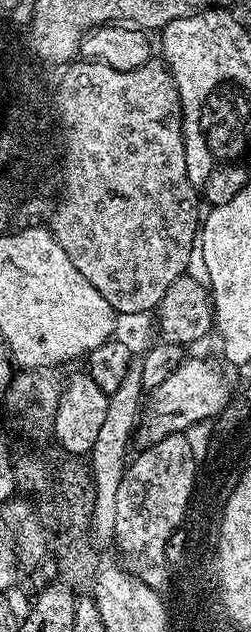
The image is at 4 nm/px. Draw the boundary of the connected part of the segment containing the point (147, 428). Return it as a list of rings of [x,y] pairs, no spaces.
[[[183,359],[180,367],[168,374],[168,378],[164,378],[164,382],[160,382],[160,386],[156,386],[154,391],[149,393],[136,428],[139,445],[145,446],[156,440],[163,440],[182,425],[192,426],[224,410],[224,406],[232,399],[232,393],[225,374],[214,364],[216,363],[213,359]]]

